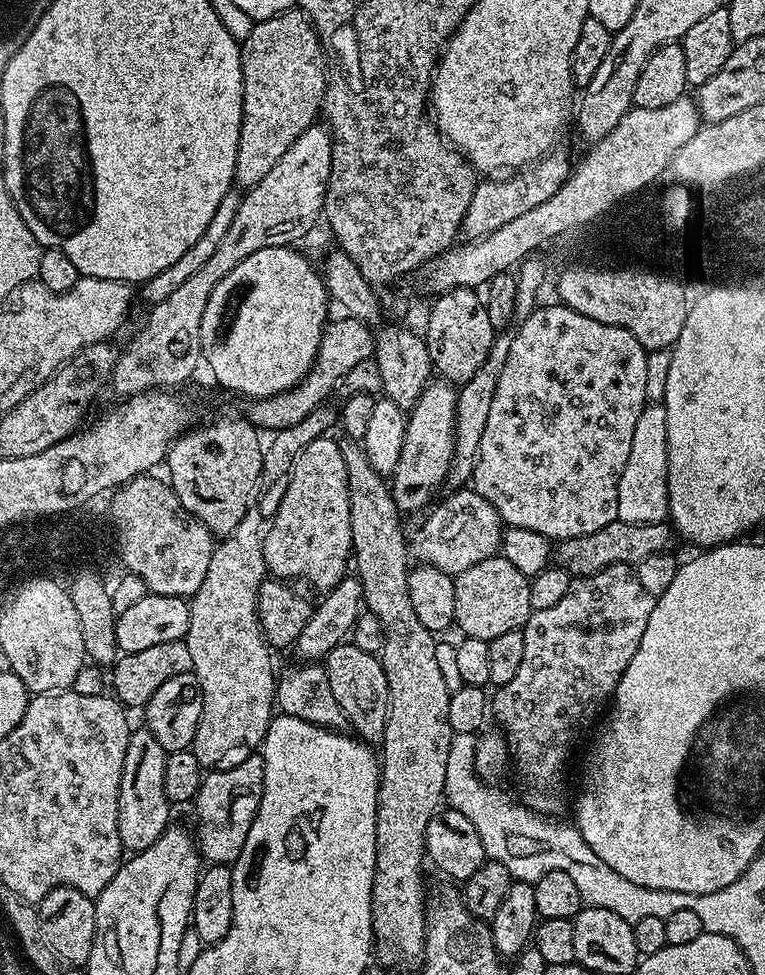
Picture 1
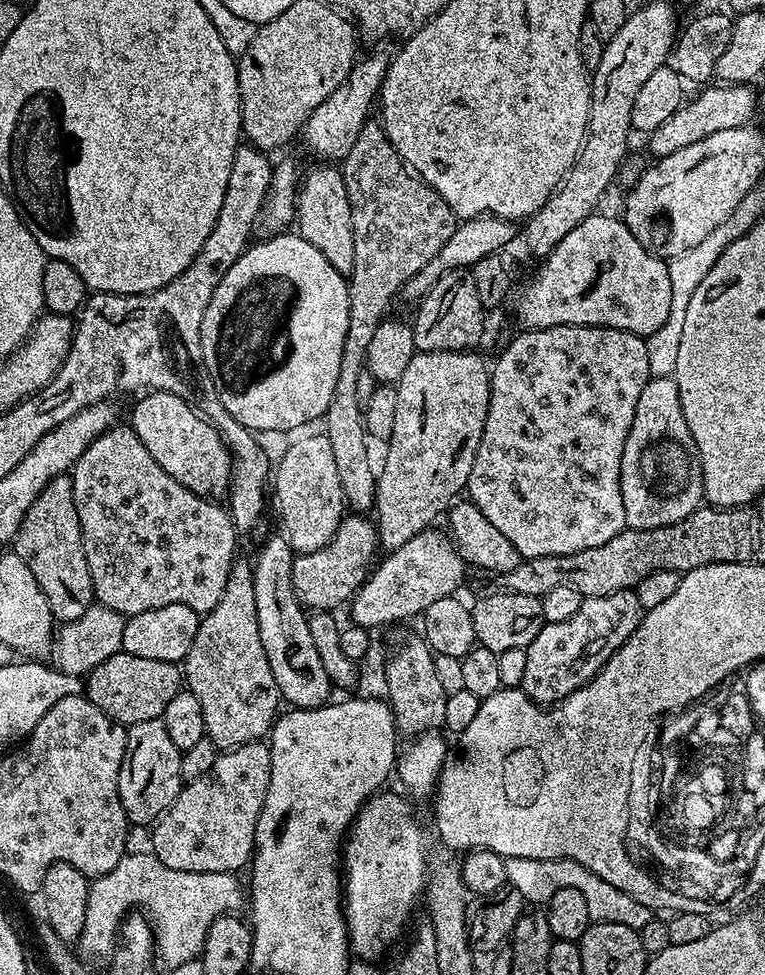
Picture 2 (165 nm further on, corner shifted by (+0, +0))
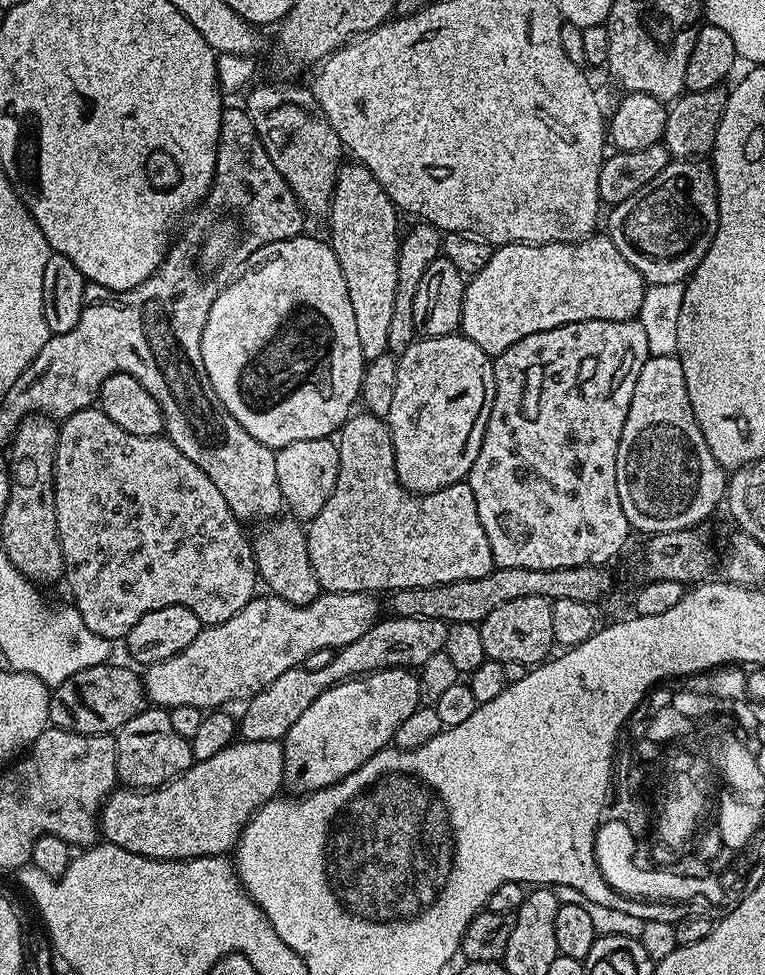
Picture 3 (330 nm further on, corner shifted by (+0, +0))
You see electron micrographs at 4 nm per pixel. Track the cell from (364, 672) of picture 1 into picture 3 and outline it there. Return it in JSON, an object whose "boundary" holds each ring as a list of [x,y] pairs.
{"boundary":[[[281,514],[259,525],[256,533],[251,533],[252,553],[256,559],[256,570],[271,595],[282,598],[294,606],[306,606],[322,594],[318,574],[310,566],[308,533],[305,525],[291,514]]]}

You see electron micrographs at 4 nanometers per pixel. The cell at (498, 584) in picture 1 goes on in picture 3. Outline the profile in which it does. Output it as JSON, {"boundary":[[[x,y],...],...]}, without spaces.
{"boundary":[[[514,598],[514,602],[506,602],[498,606],[498,610],[490,610],[478,627],[485,646],[485,654],[489,660],[506,662],[522,662],[529,666],[539,665],[549,659],[551,648],[554,648],[552,635],[554,621],[550,618],[552,601],[546,598]]]}

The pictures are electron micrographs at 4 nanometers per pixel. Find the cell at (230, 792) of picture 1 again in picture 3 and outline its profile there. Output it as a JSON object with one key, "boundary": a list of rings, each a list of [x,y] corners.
{"boundary":[[[237,739],[230,746],[226,746],[226,750],[221,750],[218,754],[214,754],[214,758],[206,758],[205,760],[197,760],[192,767],[183,772],[182,775],[171,780],[170,783],[162,785],[160,788],[151,790],[137,790],[127,786],[117,787],[108,795],[108,801],[100,808],[100,836],[105,841],[114,846],[122,846],[126,850],[130,850],[139,856],[145,856],[151,860],[193,860],[194,858],[202,858],[203,856],[223,856],[231,853],[235,849],[240,836],[244,832],[244,828],[252,821],[252,815],[255,814],[261,806],[268,800],[277,799],[278,793],[284,788],[284,746],[280,740],[270,741],[248,741]]]}

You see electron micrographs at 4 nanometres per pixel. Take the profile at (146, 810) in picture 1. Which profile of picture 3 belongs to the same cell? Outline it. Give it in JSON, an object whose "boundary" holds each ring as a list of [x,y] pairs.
{"boundary":[[[155,706],[130,718],[115,732],[116,775],[121,785],[137,790],[160,788],[192,767],[192,745],[170,722],[170,711]]]}

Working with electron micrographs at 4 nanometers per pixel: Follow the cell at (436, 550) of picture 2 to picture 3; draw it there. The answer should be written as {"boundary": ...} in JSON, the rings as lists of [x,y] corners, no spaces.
{"boundary":[[[324,592],[306,606],[294,606],[271,594],[260,594],[234,618],[221,624],[201,627],[198,638],[174,658],[166,658],[143,669],[144,695],[155,707],[171,710],[178,706],[194,706],[201,710],[220,710],[231,700],[247,701],[264,687],[270,686],[286,670],[303,665],[314,650],[333,648],[339,650],[361,638],[381,619],[380,604],[371,592]]]}

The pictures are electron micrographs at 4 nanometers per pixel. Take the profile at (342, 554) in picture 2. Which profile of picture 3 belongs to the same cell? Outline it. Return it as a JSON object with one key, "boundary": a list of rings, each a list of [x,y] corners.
{"boundary":[[[367,410],[357,411],[348,417],[348,421],[340,427],[338,447],[340,450],[340,469],[338,482],[334,482],[334,490],[330,498],[326,498],[326,506],[318,510],[316,517],[307,525],[308,549],[310,550],[310,566],[314,566],[314,574],[318,574],[318,582],[324,592],[371,592],[373,594],[391,593],[398,588],[413,588],[414,586],[438,586],[446,582],[458,582],[470,578],[482,578],[493,570],[490,538],[486,538],[486,530],[482,530],[482,522],[478,518],[478,502],[474,502],[474,490],[470,490],[467,482],[451,484],[437,492],[418,496],[408,492],[396,473],[396,455],[392,449],[392,435],[387,423],[381,417]]]}

